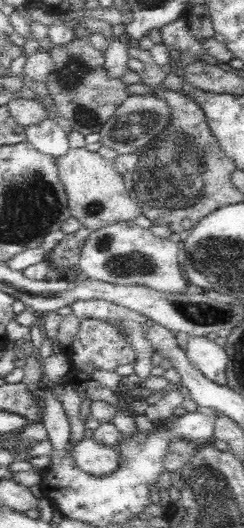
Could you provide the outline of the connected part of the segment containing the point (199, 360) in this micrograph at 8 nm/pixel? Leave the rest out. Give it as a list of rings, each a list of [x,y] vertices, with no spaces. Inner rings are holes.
[[[193,336],[187,343],[185,353],[192,365],[201,370],[208,380],[222,386],[228,384],[226,376],[228,355],[224,346],[206,337]]]

